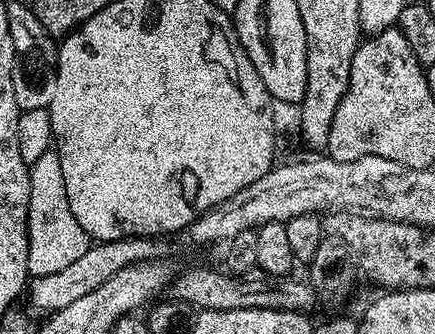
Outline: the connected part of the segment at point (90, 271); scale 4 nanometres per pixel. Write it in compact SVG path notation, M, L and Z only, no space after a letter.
M155 237L150 238L123 238L113 242L96 242L88 247L74 264L67 265L60 272L53 272L50 275L33 277L26 287L26 299L28 298L29 306L37 310L41 316L49 316L60 309L69 307L81 296L87 296L89 292L94 292L98 284L106 284L114 272L122 272L122 268L127 266L136 266L140 262L152 262L156 258L165 260L171 259L171 254L176 254L180 246L176 240L157 240Z

